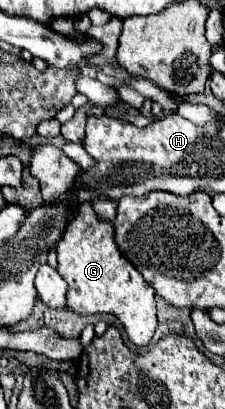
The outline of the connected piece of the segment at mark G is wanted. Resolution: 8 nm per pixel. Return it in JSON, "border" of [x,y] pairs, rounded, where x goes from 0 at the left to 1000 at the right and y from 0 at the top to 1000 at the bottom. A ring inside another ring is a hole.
{"border":[[[338,494],[311,513],[302,553],[249,592],[258,665],[302,694],[293,748],[356,768],[489,763],[533,778],[569,826],[604,846],[649,846],[693,807],[693,714],[631,670],[560,636],[507,587],[507,548],[427,528],[409,499]]]}

